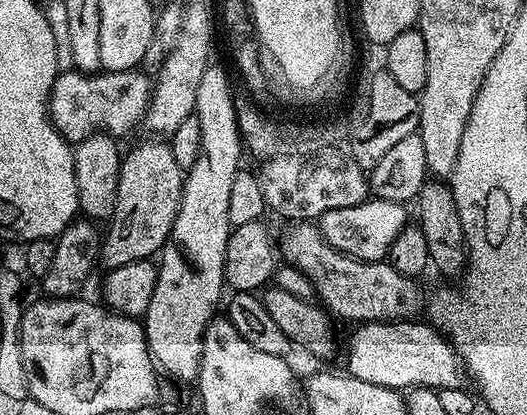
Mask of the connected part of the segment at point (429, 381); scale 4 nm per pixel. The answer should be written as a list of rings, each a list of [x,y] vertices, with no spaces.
[[[405,319],[396,321],[371,321],[357,326],[358,329],[350,337],[346,345],[345,372],[356,379],[364,379],[364,383],[376,383],[380,387],[388,387],[399,391],[409,391],[428,387],[443,389],[444,387],[463,387],[467,384],[466,366],[458,358],[458,352],[450,346],[450,342],[434,328],[421,319]]]

